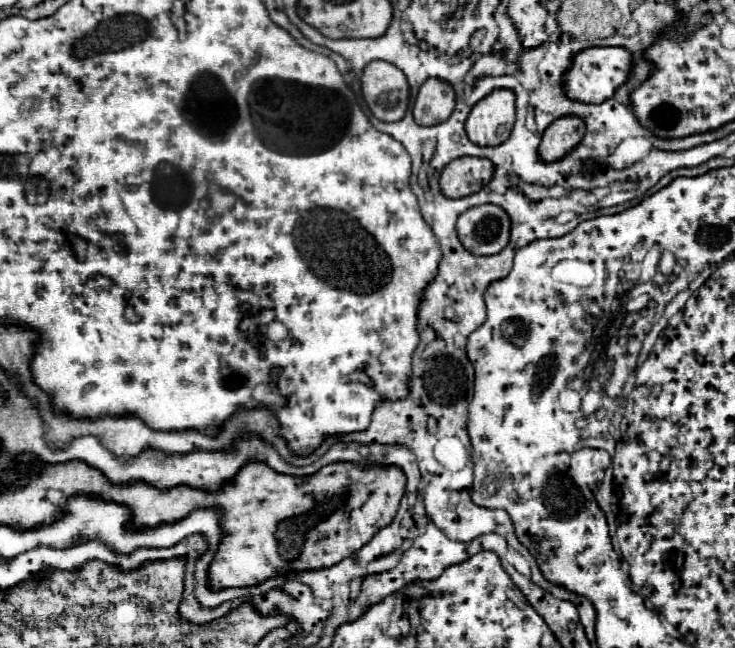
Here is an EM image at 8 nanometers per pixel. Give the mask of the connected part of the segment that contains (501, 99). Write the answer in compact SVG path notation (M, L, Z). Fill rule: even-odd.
M495 89L471 109L465 129L477 145L499 145L509 137L513 123L515 93L511 89Z

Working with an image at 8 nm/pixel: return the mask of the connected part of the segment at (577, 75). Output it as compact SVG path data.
M589 47L575 55L571 71L567 71L567 95L583 103L603 103L625 85L631 75L631 51L625 47Z

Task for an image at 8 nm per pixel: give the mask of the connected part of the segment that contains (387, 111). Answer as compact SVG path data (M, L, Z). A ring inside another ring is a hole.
M371 61L363 71L363 97L381 121L399 121L409 109L409 83L401 69L387 61Z

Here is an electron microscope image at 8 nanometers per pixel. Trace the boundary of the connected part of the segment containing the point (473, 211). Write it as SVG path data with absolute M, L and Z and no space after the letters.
M477 205L459 215L457 233L467 251L495 255L509 243L511 219L499 205Z

